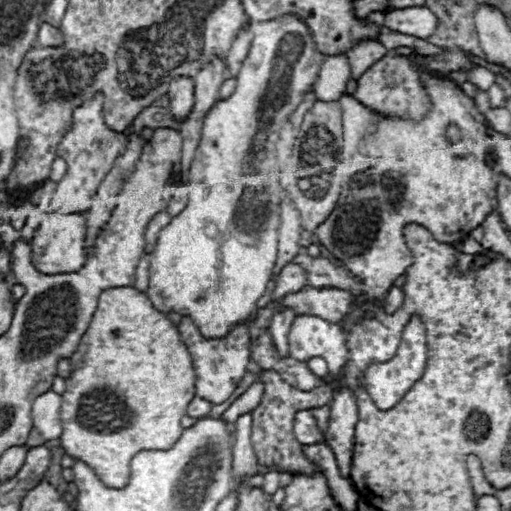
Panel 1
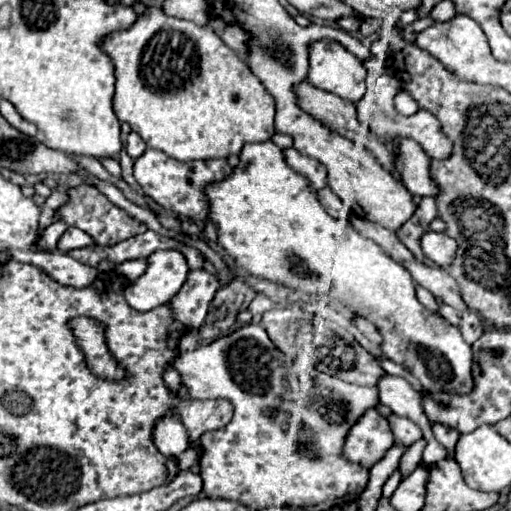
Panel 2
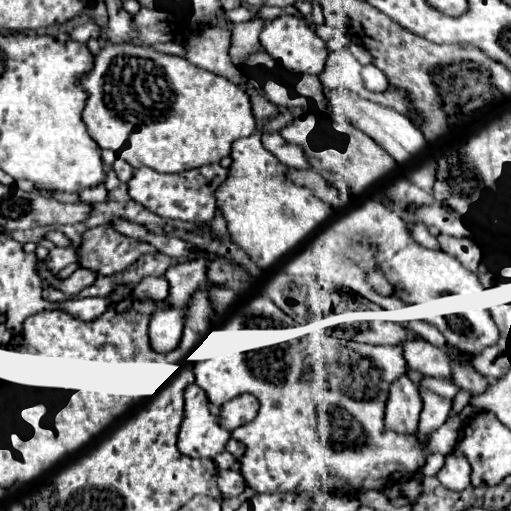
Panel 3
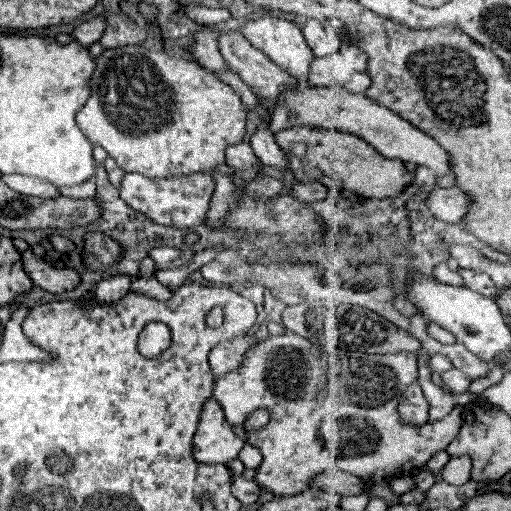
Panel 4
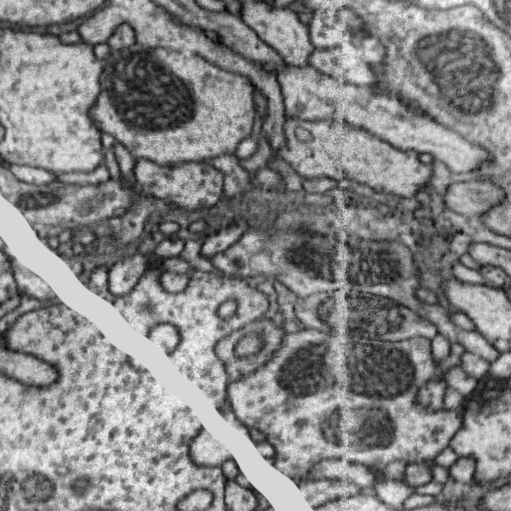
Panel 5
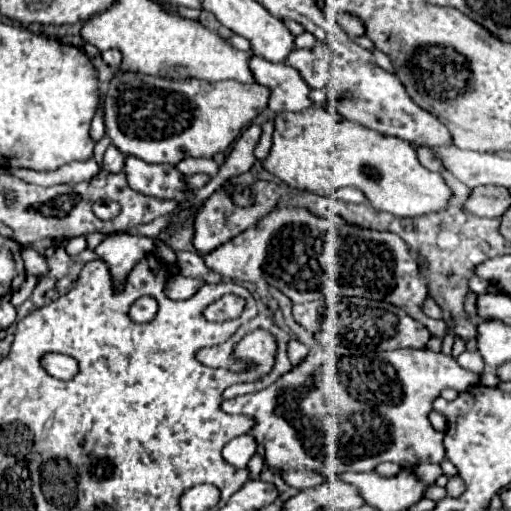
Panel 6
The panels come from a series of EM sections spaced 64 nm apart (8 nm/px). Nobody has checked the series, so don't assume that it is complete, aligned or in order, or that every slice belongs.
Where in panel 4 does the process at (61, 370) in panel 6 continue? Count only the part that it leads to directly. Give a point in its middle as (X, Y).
(15, 348)

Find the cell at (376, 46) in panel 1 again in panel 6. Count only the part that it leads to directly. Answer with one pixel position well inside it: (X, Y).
(472, 361)

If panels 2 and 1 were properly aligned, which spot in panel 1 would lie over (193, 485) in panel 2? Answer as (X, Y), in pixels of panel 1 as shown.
(492, 230)

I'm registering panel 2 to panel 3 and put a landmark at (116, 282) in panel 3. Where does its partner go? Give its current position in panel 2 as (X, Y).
(105, 250)

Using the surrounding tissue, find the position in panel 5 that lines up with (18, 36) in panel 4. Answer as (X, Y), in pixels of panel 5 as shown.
(20, 34)

